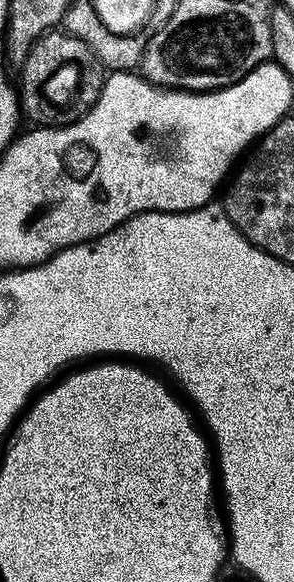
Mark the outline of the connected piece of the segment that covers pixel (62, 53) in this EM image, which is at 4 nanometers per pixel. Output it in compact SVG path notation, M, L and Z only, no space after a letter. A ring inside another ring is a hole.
M51 31L37 41L30 52L30 86L24 89L24 113L31 117L33 124L38 127L61 127L67 124L68 116L62 109L45 109L38 105L42 101L42 88L57 75L61 69L66 69L69 65L75 65L82 72L82 78L78 81L78 94L74 101L79 105L79 110L85 111L98 101L98 96L102 94L102 82L104 80L104 69L94 52L80 39L76 39L71 33L65 31ZM27 105L27 109L26 109Z

